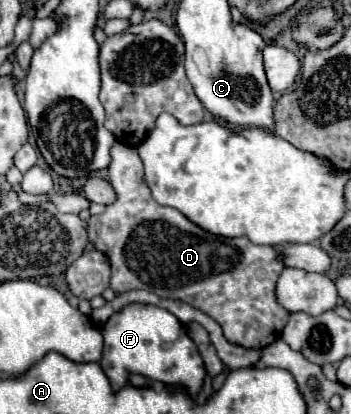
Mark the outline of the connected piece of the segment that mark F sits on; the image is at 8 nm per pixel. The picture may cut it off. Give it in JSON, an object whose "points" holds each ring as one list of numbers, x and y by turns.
{"points":[[128,305,114,313,104,325,104,351,100,367,104,369,114,391,128,385,128,375,138,373,168,387,178,387,190,397,196,397,206,371,194,341,186,335,184,325,166,309,154,305]]}

